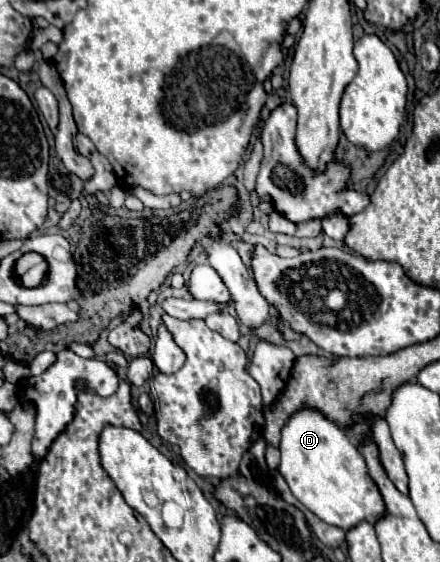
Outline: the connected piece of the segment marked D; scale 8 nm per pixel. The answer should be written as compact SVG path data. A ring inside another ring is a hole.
M301 409L295 415L291 415L281 431L279 451L281 451L279 473L285 477L293 495L307 509L311 509L321 521L335 525L343 531L349 531L363 521L377 523L379 519L383 519L387 515L383 495L367 471L365 457L359 453L355 443L351 443L351 439L345 435L345 431L341 427L337 427L333 421L329 421L323 413L319 413L315 409Z

